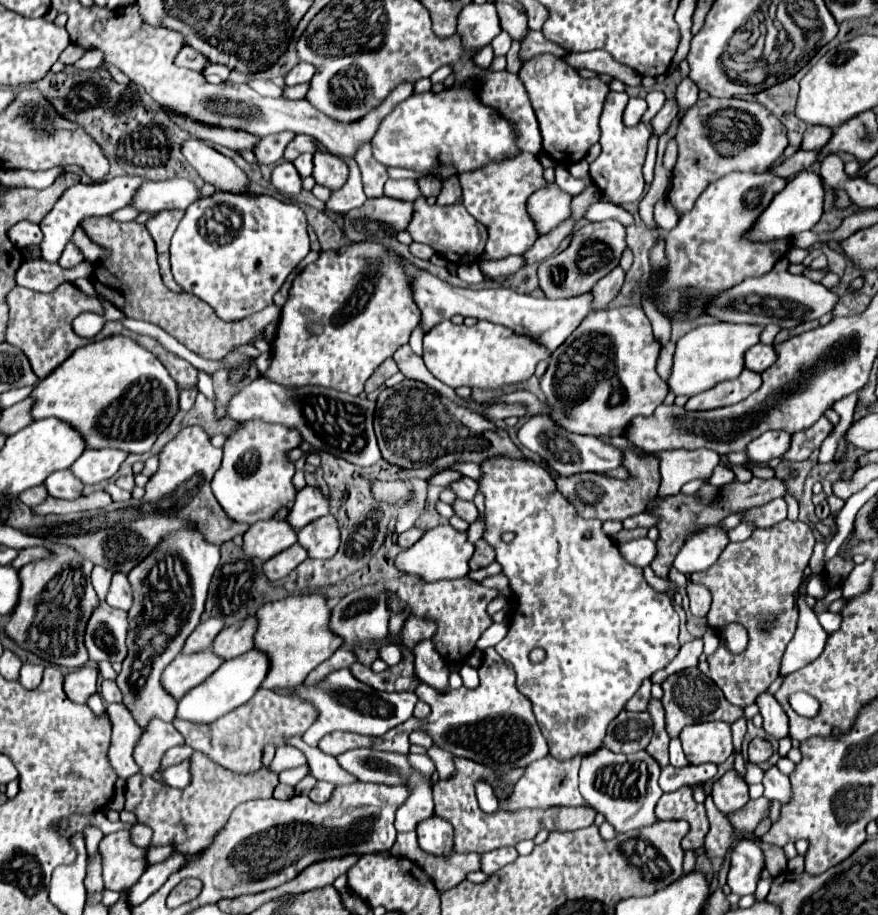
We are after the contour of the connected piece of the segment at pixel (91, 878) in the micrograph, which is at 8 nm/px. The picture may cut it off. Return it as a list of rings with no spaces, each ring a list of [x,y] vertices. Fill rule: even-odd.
[[[96,856],[92,862],[88,862],[88,872],[86,872],[86,892],[88,896],[94,896],[104,890],[102,886],[102,866],[100,866],[100,856]]]

